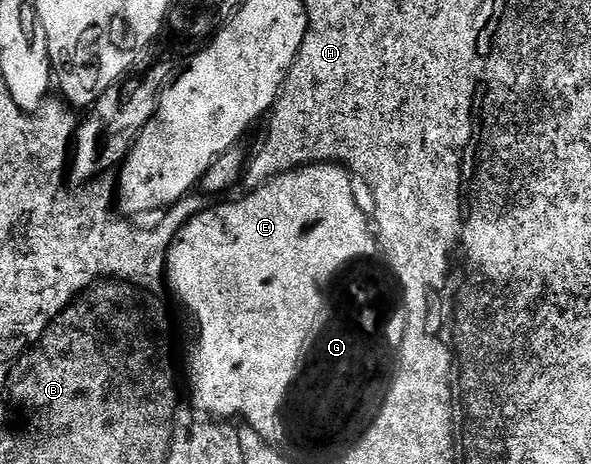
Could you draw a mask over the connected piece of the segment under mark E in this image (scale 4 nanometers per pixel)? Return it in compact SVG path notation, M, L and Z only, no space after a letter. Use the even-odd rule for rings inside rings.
M311 164L299 166L296 170L288 170L285 174L277 174L269 182L253 187L246 192L250 194L236 199L235 202L222 202L211 210L210 207L204 208L186 223L183 230L178 231L166 257L164 278L168 283L168 290L171 290L194 313L194 318L198 321L198 343L190 354L190 386L188 382L193 405L199 411L207 410L210 416L218 420L242 418L238 420L256 428L258 435L269 446L278 442L278 438L282 438L282 426L278 426L278 402L282 402L282 394L286 394L286 386L290 378L294 378L294 370L298 370L298 362L306 350L306 342L310 342L310 337L316 333L316 324L320 324L322 313L324 313L322 282L326 282L326 278L334 274L334 266L346 262L346 258L354 258L354 254L366 250L380 250L375 235L372 233L371 223L362 215L362 210L354 199L354 186L350 181L352 181L351 175L338 164Z

